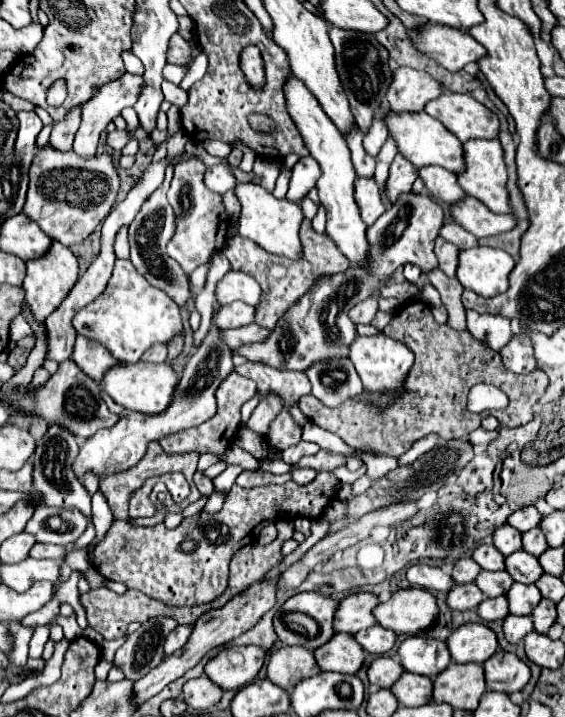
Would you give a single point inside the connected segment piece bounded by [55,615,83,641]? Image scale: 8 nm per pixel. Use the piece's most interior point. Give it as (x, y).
(70, 628)

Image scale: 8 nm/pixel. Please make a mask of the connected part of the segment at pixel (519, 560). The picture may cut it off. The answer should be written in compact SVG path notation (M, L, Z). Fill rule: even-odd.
M515 551L513 555L509 555L505 559L505 569L509 571L509 575L519 581L519 583L535 583L545 571L539 565L537 557L533 557L527 551Z

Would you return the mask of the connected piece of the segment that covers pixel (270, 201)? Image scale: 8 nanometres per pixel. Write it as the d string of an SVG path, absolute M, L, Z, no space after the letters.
M239 183L235 187L235 193L243 207L241 217L239 217L239 235L255 241L267 253L287 257L291 261L301 259L303 255L303 247L299 239L299 227L303 221L301 207L287 199L279 201L269 191L265 191L261 185L253 185L253 183Z

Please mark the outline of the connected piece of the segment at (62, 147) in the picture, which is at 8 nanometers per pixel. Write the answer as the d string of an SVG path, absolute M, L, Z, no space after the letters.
M75 107L75 111L71 111L71 115L67 115L67 119L53 125L49 145L57 151L71 151L77 129L79 129L79 107Z

